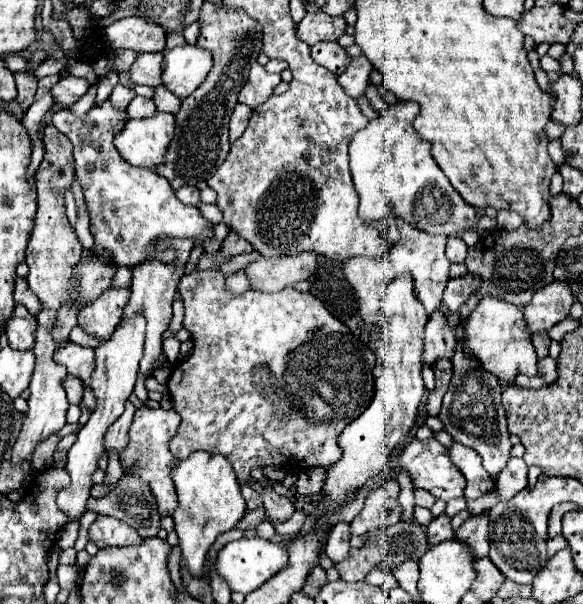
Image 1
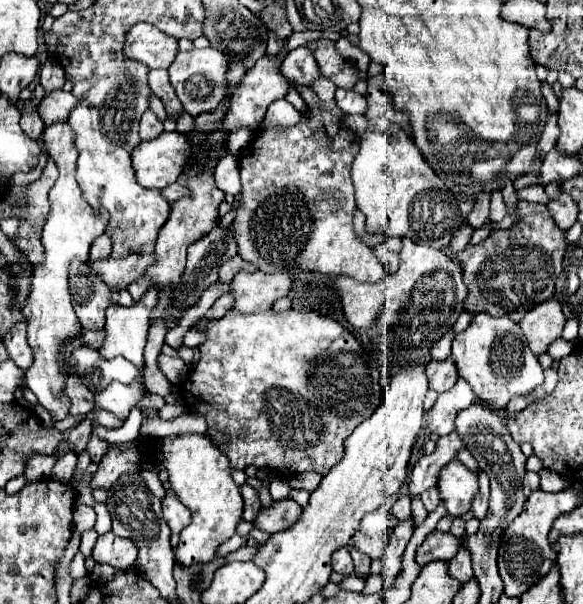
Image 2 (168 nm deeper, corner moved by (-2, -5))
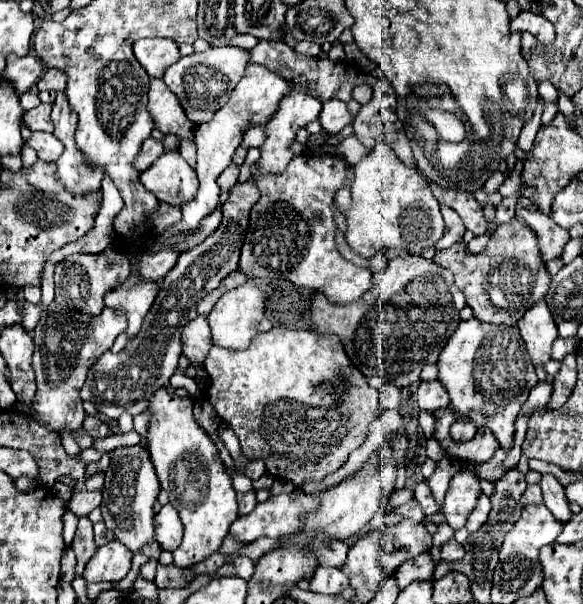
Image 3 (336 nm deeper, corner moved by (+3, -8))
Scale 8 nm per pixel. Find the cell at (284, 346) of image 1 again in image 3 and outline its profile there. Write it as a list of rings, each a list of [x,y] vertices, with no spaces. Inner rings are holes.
[[[272,328],[264,334],[256,334],[244,352],[210,348],[204,368],[210,376],[206,398],[216,408],[218,418],[236,432],[244,456],[248,460],[262,460],[268,474],[274,474],[278,480],[290,480],[296,488],[306,482],[320,482],[344,466],[348,454],[366,440],[370,424],[380,412],[378,390],[354,368],[334,334]]]

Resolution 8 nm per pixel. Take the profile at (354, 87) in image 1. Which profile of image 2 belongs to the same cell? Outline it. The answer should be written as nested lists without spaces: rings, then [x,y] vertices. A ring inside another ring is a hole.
[[[337,89],[335,101],[337,101],[337,107],[347,115],[353,115],[353,113],[365,115],[367,111],[367,99],[359,95],[355,89]]]

